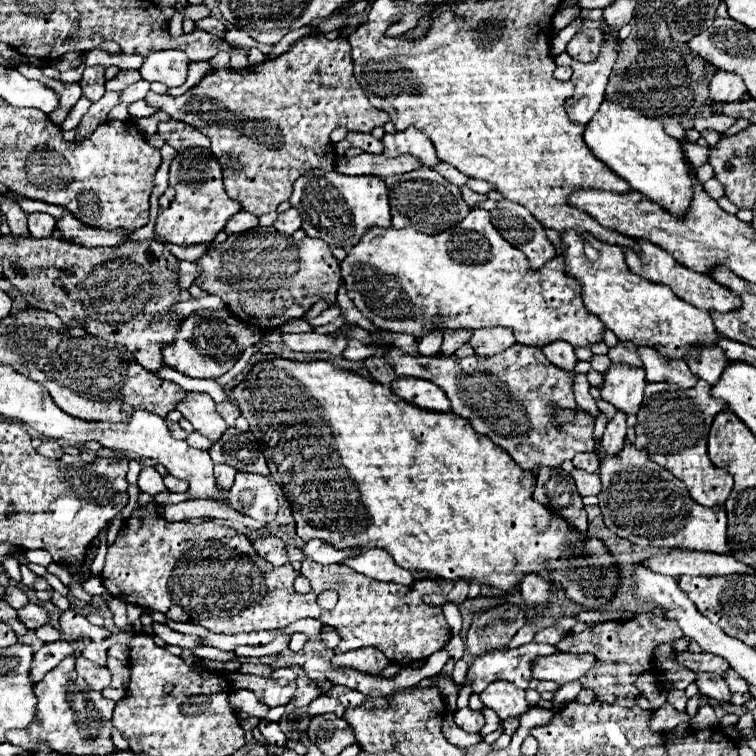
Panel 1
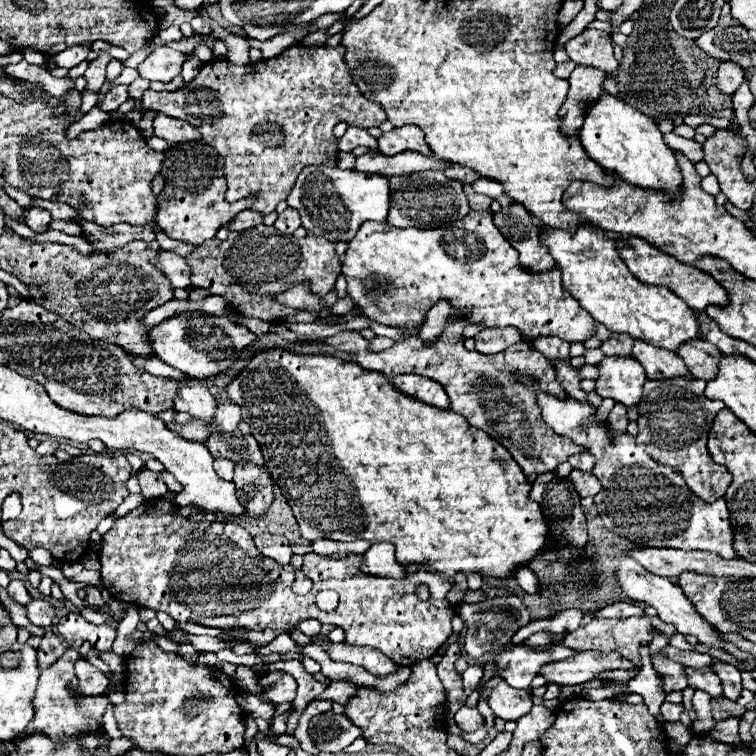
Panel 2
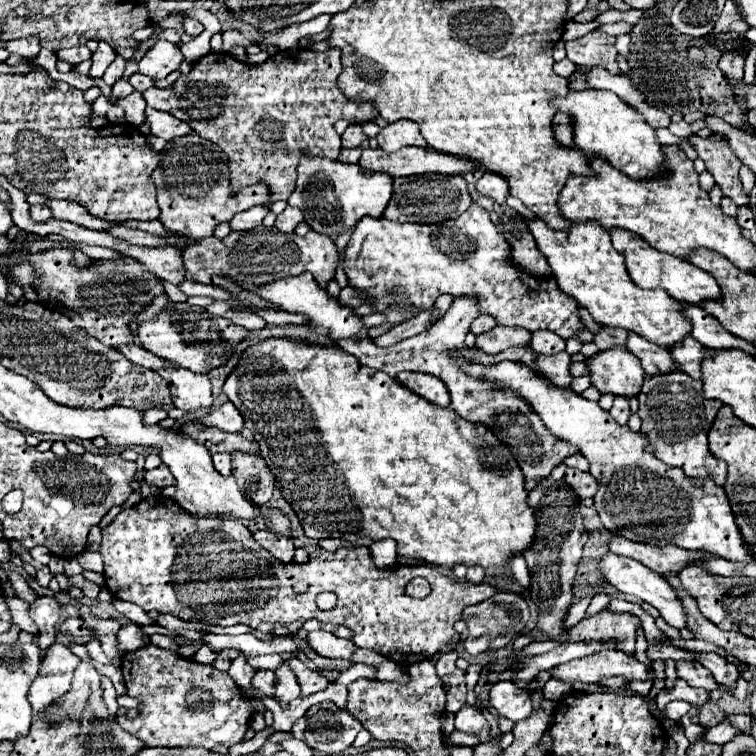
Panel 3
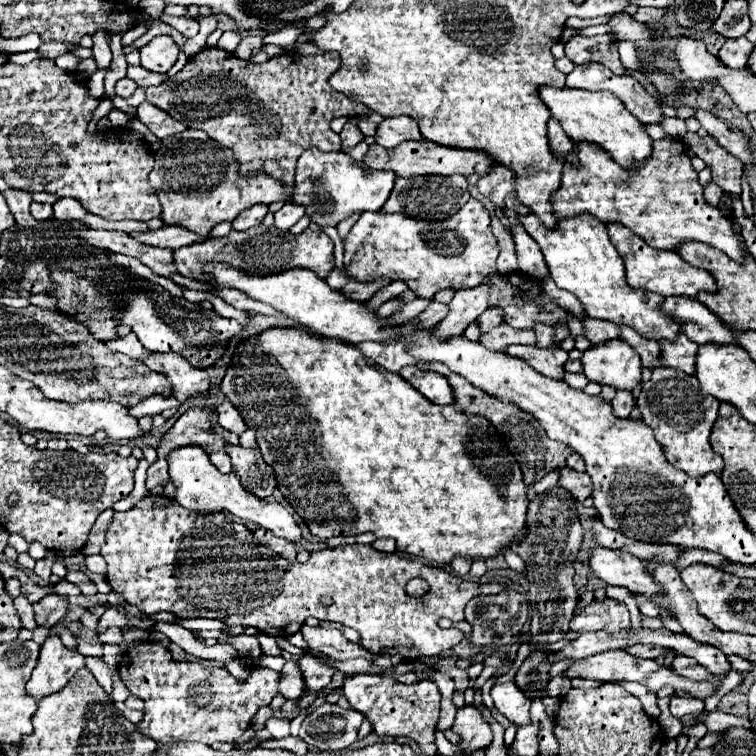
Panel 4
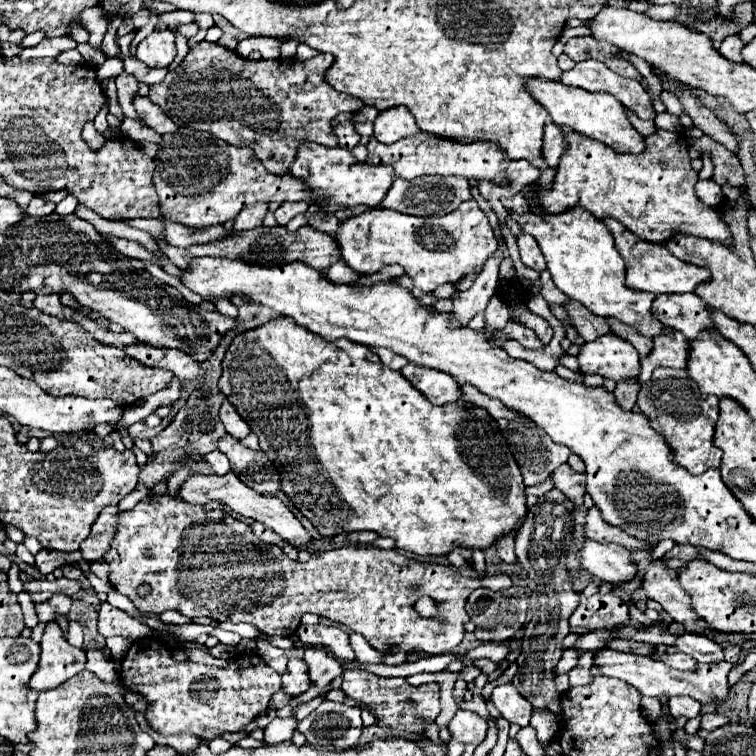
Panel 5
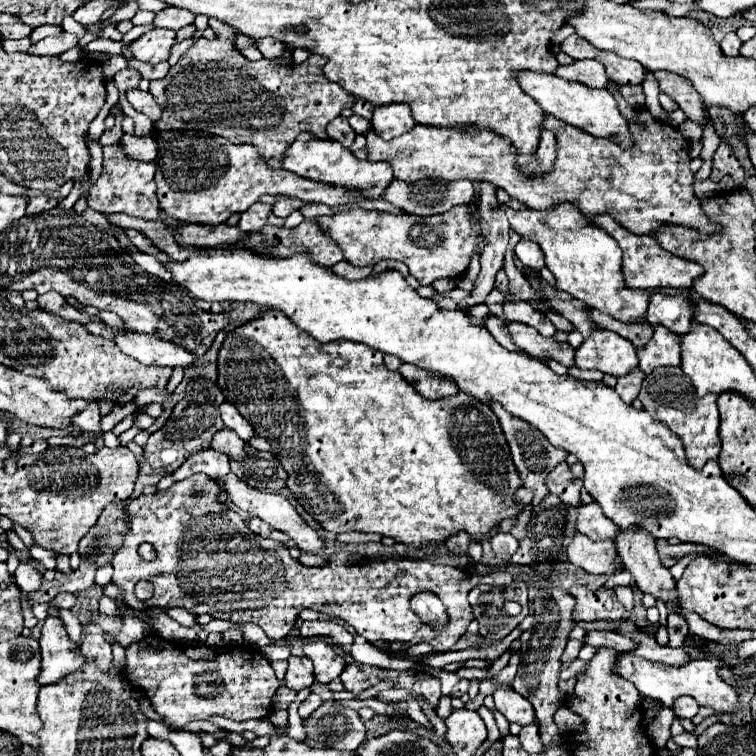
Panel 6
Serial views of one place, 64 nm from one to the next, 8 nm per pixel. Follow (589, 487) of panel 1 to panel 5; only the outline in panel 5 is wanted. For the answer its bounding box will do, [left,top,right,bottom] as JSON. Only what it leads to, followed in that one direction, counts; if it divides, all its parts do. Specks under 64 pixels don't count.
[554,464,586,506]

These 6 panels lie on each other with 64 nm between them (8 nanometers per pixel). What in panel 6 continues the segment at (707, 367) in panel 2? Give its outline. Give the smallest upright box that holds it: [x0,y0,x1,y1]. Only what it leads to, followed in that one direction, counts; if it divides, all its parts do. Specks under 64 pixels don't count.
[638,326,680,376]

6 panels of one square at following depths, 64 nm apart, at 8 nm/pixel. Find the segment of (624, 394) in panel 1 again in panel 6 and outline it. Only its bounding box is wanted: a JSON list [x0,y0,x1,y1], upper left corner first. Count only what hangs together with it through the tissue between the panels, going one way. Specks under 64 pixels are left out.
[576,330,638,376]

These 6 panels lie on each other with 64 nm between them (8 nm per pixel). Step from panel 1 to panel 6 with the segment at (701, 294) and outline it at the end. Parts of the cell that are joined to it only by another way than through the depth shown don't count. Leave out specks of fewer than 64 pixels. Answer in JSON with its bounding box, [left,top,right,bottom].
[594,214,704,290]

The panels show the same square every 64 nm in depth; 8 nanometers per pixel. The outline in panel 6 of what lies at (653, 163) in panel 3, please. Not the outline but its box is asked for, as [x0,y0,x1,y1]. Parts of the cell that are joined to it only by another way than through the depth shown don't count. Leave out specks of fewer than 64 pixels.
[518,72,634,148]

